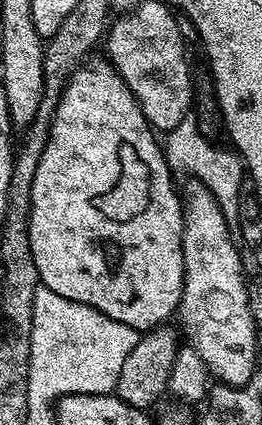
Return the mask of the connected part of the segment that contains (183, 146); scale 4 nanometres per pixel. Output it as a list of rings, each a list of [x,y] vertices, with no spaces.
[[[189,114],[176,128],[167,133],[164,140],[166,159],[173,171],[177,173],[180,171],[194,176],[190,178],[205,185],[212,192],[217,203],[220,204],[221,211],[224,212],[227,222],[232,224],[238,219],[238,194],[240,182],[246,175],[245,165],[237,151],[230,148],[227,148],[227,151],[210,141],[212,140],[202,132],[195,115]]]

